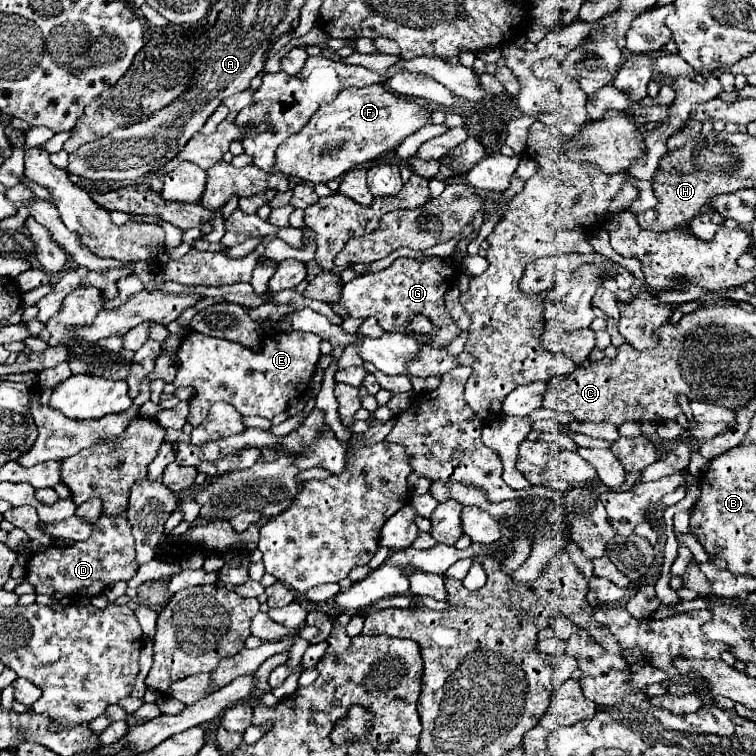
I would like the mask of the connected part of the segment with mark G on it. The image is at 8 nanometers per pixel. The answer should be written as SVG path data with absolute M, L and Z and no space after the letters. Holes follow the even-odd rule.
M433 256L425 262L417 262L413 258L399 258L387 270L363 274L343 284L339 304L349 312L351 318L373 316L379 322L379 326L387 332L413 334L415 340L421 344L431 344L433 348L441 348L441 346L445 348L455 336L461 334L461 328L453 324L443 304L443 296L453 286L453 282L457 282L457 272L441 257ZM417 314L431 320L433 332L429 336L421 336L409 328L411 316L417 316Z

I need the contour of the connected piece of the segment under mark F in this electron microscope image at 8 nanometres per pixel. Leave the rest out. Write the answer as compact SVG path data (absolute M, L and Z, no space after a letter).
M387 84L345 88L335 100L321 104L315 116L311 116L309 124L301 132L289 136L289 140L277 148L275 170L311 184L329 182L363 162L395 150L409 134L429 124L429 114L431 112L413 98L395 96L389 92Z

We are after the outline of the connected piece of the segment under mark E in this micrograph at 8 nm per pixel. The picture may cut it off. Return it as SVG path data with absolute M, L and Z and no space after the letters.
M189 332L181 346L179 346L179 372L175 378L175 386L191 386L195 390L193 398L189 400L189 416L187 420L197 426L207 418L209 406L217 400L229 402L233 408L237 408L237 412L245 414L245 416L261 416L261 418L273 418L281 412L287 410L289 402L293 398L301 398L303 392L309 388L311 376L315 372L317 360L319 360L319 344L321 338L317 338L315 334L307 334L307 332L279 332L279 334L269 334L263 344L257 350L249 350L243 344L237 342L229 342L229 340L221 340L221 338L211 338L199 332Z

